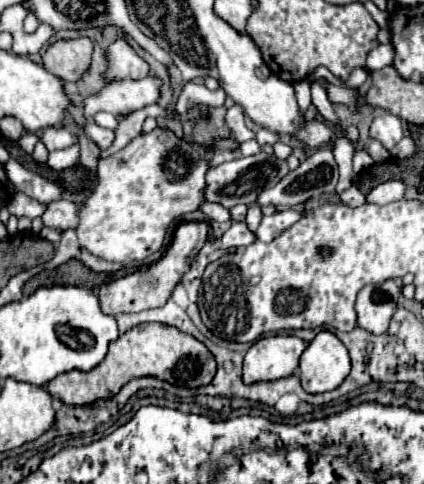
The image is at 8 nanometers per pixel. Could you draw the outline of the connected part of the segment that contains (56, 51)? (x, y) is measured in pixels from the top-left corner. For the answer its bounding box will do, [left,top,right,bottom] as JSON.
[43,38,93,82]

